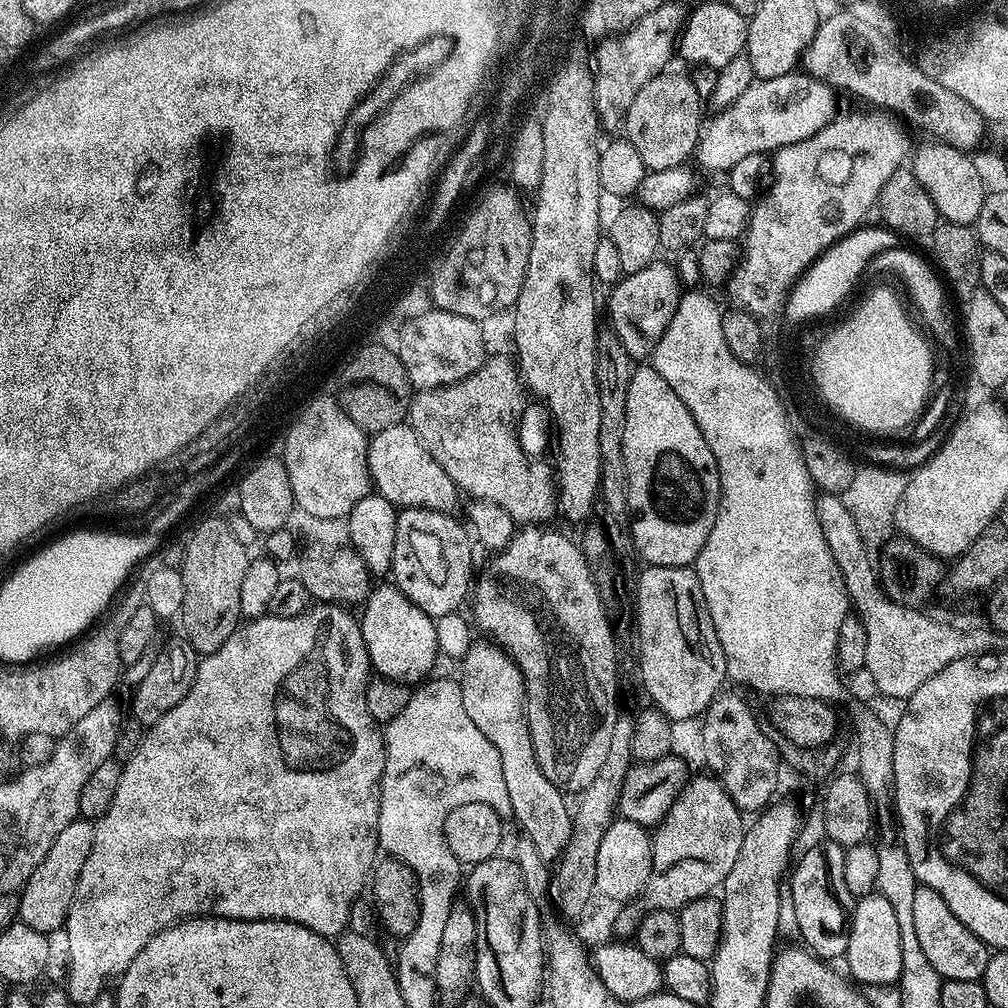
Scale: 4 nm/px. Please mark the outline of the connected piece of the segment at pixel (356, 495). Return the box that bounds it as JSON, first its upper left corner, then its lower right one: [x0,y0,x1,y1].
[288,400,372,521]

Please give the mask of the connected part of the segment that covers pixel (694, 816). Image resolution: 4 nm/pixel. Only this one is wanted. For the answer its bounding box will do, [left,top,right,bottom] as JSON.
[642,774,745,913]

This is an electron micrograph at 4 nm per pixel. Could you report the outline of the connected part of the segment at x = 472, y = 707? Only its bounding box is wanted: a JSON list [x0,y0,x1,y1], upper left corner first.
[458,642,572,862]

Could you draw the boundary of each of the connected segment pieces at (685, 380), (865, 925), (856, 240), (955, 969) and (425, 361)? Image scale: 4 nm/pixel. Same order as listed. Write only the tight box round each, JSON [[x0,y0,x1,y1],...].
[[650,290,850,697],[847,896,902,985],[783,226,898,322],[914,886,990,980],[394,310,484,389]]

